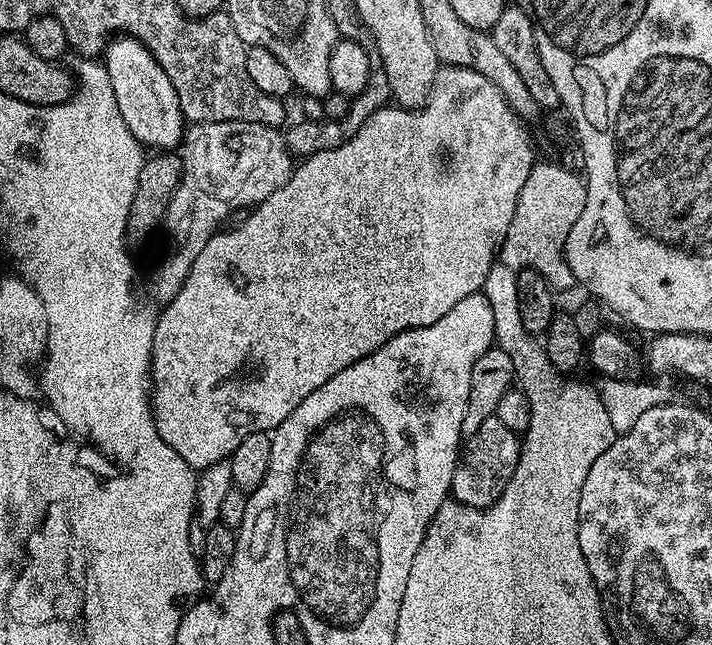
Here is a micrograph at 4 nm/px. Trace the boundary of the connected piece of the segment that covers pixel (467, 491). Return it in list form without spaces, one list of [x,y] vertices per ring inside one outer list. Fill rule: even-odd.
[[[496,415],[486,418],[486,422],[482,422],[482,426],[478,426],[478,430],[474,430],[474,434],[470,434],[459,449],[451,499],[457,504],[475,508],[489,508],[491,504],[498,502],[520,461],[521,443],[518,433],[510,430],[510,426],[498,422]]]

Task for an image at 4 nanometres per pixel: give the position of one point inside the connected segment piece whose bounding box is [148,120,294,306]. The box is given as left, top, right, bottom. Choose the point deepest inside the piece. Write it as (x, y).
(227, 165)

